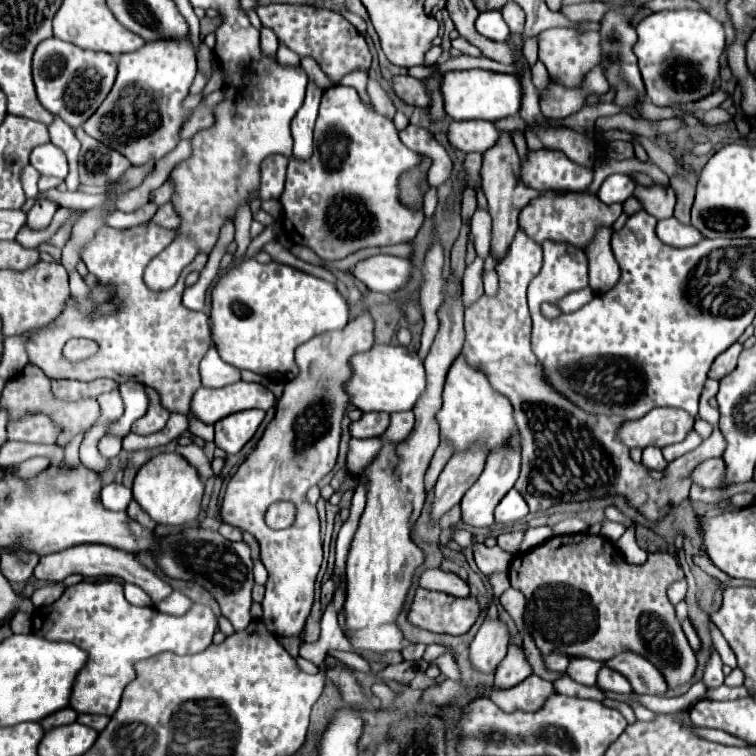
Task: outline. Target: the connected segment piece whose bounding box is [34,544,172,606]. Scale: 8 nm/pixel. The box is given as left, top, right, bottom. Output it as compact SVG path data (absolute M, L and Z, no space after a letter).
M80 544L80 546L72 546L72 548L66 548L62 552L56 552L56 554L42 556L38 566L34 568L34 576L38 580L46 580L46 582L62 582L70 574L122 578L124 582L136 584L136 586L142 588L152 598L154 606L172 594L170 584L159 575L154 574L154 572L146 570L138 562L138 558L134 554L128 554L128 552L122 552L122 550L114 550L114 548L108 548L108 546L102 546L102 544Z

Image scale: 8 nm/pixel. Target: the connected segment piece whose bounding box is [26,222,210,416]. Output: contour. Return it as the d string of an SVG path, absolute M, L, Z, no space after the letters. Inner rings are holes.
M146 222L130 230L116 230L110 226L102 228L84 250L84 264L88 266L88 270L94 270L94 274L100 278L100 284L102 284L92 290L92 298L98 300L98 304L104 302L110 296L106 286L112 284L116 286L114 296L122 300L120 308L106 318L94 320L92 314L80 314L74 308L74 302L68 300L68 306L60 314L60 318L56 318L46 328L38 330L28 342L26 350L28 350L30 362L40 366L44 374L52 380L54 378L56 380L58 378L94 380L100 376L120 380L120 382L136 380L144 386L154 388L160 394L160 402L168 412L188 416L192 394L202 386L198 364L210 346L210 322L206 314L192 312L182 306L182 292L184 292L186 276L190 272L200 272L206 266L208 256L206 254L196 256L184 268L178 282L170 290L154 292L142 280L144 268L172 240L174 240L174 230L160 228L154 222ZM70 338L96 340L98 352L92 356L92 360L70 362L62 354L64 344Z

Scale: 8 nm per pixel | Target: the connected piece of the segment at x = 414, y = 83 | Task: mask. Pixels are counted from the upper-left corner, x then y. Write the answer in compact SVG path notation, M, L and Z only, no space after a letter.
M394 76L392 78L392 90L396 92L396 96L410 104L410 106L428 106L428 94L422 86L420 80L412 78L412 76Z

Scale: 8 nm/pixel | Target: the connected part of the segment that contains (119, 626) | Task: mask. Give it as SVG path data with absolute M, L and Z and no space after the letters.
M82 580L76 586L68 586L60 600L56 600L50 606L40 606L32 614L32 632L36 636L52 640L52 642L72 642L78 648L82 648L84 652L88 652L86 664L76 674L68 706L74 708L78 714L84 712L84 714L104 714L104 716L112 716L116 712L124 686L136 678L134 662L162 654L162 652L174 652L178 656L198 654L212 644L212 636L214 636L216 628L218 628L216 616L204 604L194 604L192 612L188 612L184 616L162 614L154 606L148 606L148 608L132 606L124 598L122 584L112 582L112 580L106 580L106 582L86 582L86 580Z

